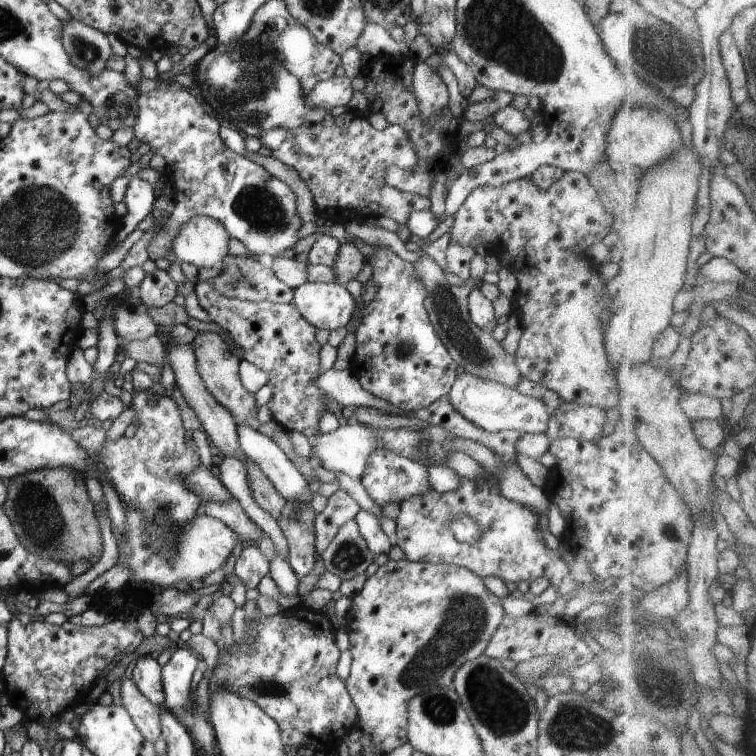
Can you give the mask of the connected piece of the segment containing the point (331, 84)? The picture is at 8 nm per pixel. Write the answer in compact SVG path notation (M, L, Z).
M334 76L329 80L319 81L306 94L306 104L310 108L332 110L337 106L347 105L354 94L351 80L344 76Z

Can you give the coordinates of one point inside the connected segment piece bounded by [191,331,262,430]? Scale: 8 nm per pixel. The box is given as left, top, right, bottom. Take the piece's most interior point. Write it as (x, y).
(218, 366)

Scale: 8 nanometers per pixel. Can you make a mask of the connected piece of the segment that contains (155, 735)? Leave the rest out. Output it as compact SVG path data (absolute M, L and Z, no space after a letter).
M128 675L122 679L120 692L122 706L130 714L134 725L140 730L140 734L151 742L158 741L158 738L162 736L160 712L164 706L152 704L150 700L147 700L146 696L138 691L136 684L128 678Z

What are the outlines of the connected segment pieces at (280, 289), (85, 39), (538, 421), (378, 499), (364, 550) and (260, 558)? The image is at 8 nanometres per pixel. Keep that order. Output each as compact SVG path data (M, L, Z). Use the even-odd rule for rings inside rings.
M247 256L229 258L230 263L210 282L222 292L222 296L242 301L289 304L294 290L283 284L272 270Z
M71 19L63 24L62 45L72 64L80 70L88 70L90 76L104 72L108 58L114 55L107 36L78 20Z
M464 372L458 376L447 396L456 412L475 426L488 432L514 430L521 434L539 434L549 430L549 419L552 411L540 400L523 396L517 392L516 388L508 388L504 384L498 384L498 382L482 380L474 374Z
M374 452L364 468L360 482L371 500L382 508L390 502L402 504L412 496L422 496L426 492L432 492L434 488L428 484L428 475L434 472L418 461L398 456L394 452Z
M354 519L338 530L330 545L322 552L322 560L326 570L342 580L365 573L373 564L373 555Z
M250 544L242 549L236 564L234 574L240 578L244 588L256 588L262 578L269 575L270 560L262 554L258 544Z

